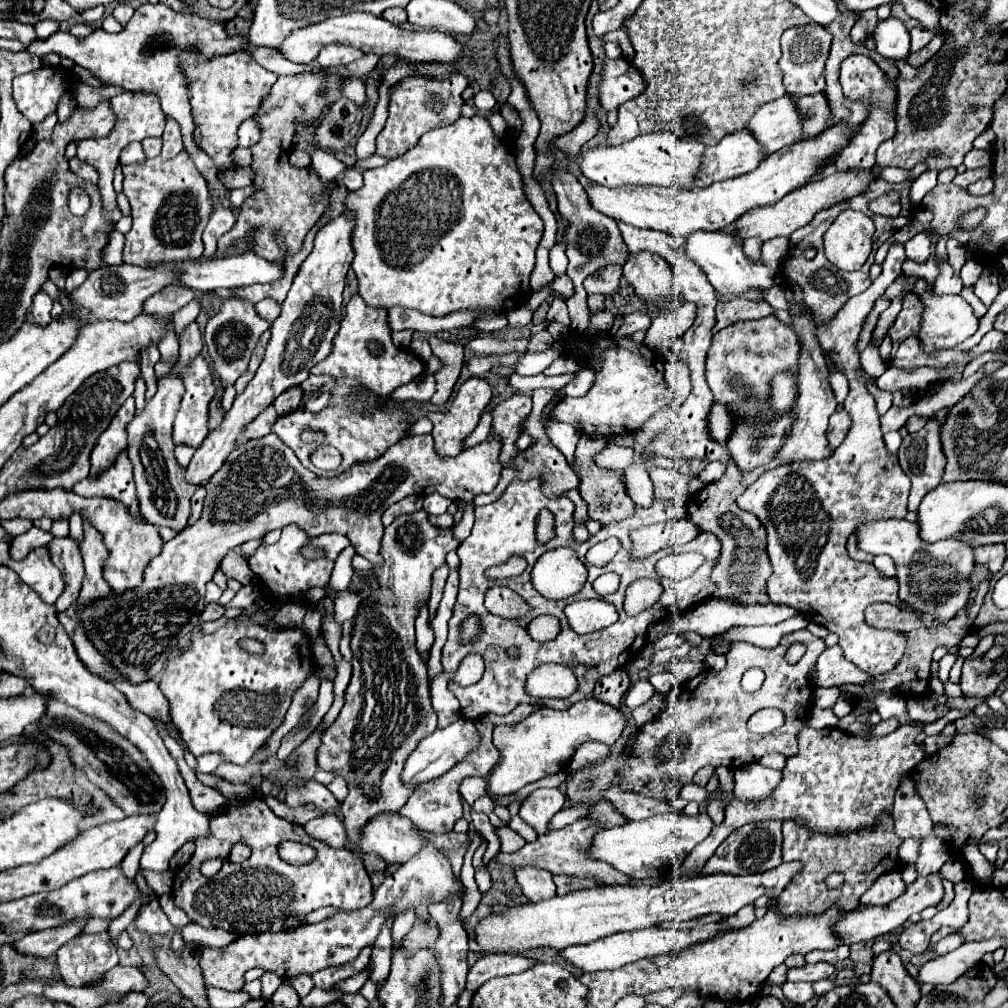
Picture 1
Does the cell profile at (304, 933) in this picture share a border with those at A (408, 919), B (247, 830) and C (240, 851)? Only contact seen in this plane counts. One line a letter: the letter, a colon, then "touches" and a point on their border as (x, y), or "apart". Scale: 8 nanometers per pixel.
A: touches (405, 910)
B: touches (269, 931)
C: apart

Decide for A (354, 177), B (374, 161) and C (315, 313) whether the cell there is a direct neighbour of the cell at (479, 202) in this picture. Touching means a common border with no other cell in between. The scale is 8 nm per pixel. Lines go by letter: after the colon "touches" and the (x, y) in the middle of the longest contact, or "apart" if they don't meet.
A: touches (362, 183)
B: touches (377, 167)
C: touches (350, 236)

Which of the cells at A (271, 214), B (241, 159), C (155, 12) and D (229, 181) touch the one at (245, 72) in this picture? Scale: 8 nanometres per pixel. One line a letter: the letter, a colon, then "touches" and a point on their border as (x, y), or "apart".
A: touches (266, 97)
B: touches (232, 157)
C: touches (235, 50)
D: touches (227, 170)

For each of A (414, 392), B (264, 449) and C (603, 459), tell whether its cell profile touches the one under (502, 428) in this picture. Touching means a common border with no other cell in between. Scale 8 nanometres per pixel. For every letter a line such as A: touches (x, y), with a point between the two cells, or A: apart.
A: apart
B: touches (501, 448)
C: apart

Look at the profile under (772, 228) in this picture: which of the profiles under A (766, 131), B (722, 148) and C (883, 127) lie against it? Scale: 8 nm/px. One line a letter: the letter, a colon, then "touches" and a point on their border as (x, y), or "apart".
A: apart
B: apart
C: touches (852, 169)

